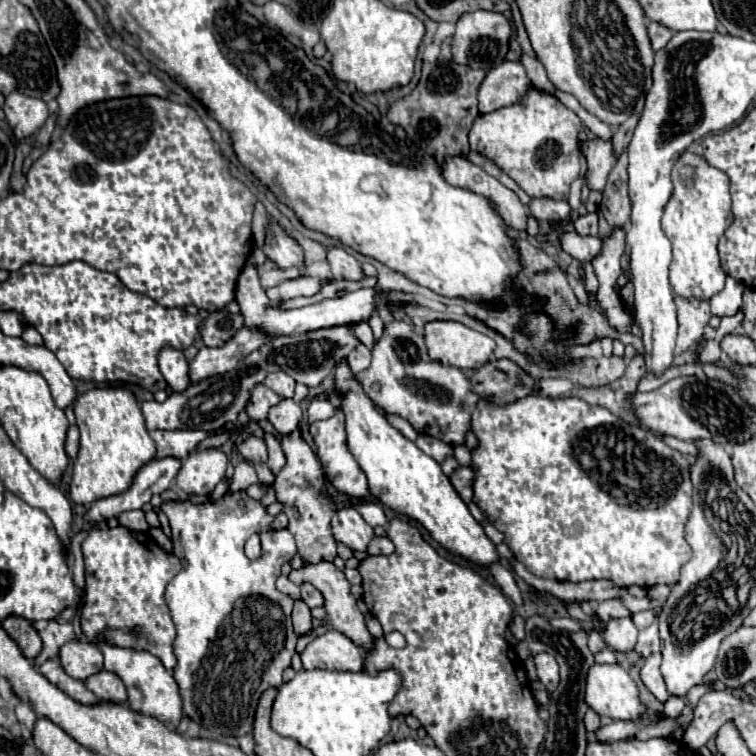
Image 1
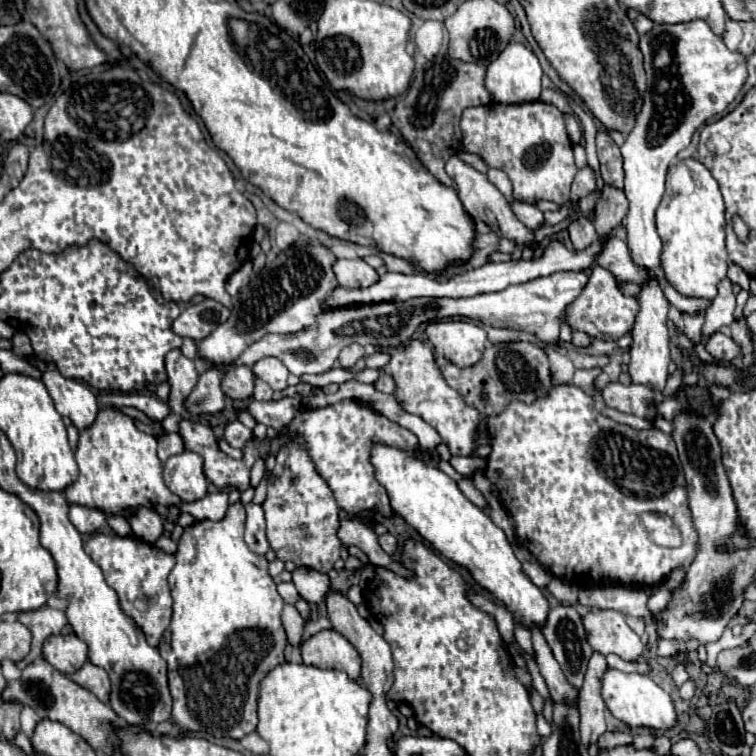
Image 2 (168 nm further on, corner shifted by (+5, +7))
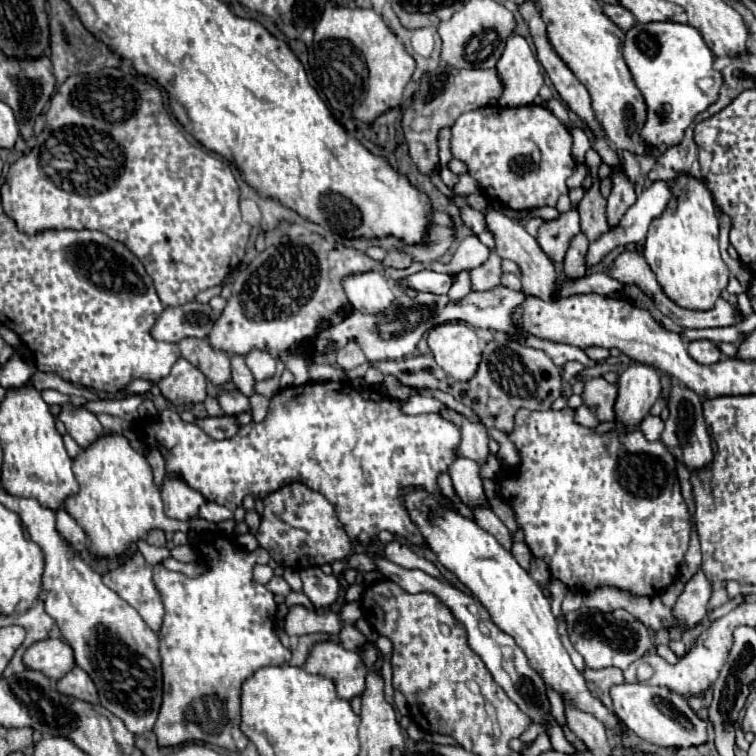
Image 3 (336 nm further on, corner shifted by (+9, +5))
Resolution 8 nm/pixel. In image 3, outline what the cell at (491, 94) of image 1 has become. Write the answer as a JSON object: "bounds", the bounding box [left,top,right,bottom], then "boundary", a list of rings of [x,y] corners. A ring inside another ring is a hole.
{"bounds":[497,35,543,107],"boundary":[[[521,35],[509,37],[505,51],[497,63],[497,77],[503,85],[503,93],[499,97],[501,107],[531,105],[543,87],[541,65]]]}

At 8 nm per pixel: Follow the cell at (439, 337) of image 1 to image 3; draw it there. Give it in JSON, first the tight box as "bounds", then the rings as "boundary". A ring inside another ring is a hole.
{"bounds":[429,323,481,381],"boundary":[[[443,323],[429,331],[429,349],[439,367],[453,379],[467,381],[481,361],[481,341],[465,323]]]}

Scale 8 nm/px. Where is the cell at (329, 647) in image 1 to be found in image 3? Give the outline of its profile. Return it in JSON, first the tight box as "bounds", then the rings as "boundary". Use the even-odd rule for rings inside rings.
{"bounds":[303,641,367,701],"boundary":[[[317,641],[303,665],[307,673],[323,675],[333,679],[337,695],[351,701],[365,689],[367,669],[355,651],[345,649],[341,643]]]}

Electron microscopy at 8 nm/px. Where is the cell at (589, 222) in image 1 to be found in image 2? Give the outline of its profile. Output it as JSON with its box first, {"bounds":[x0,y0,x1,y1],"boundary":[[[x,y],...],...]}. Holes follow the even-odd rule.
{"bounds":[569,217,597,251],"boundary":[[[579,217],[577,221],[569,225],[569,237],[571,237],[573,247],[577,251],[583,251],[597,239],[597,233],[593,229],[593,223],[587,217]]]}

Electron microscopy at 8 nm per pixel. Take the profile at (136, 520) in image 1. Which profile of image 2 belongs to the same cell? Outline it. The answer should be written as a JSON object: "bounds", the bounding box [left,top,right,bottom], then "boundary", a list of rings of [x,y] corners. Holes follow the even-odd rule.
{"bounds":[129,507,163,543],"boundary":[[[137,507],[137,509],[131,509],[131,517],[129,517],[129,523],[131,523],[131,527],[133,527],[133,533],[139,537],[139,539],[143,539],[143,541],[147,541],[147,543],[155,543],[161,535],[163,535],[163,519],[155,513],[155,511],[151,511],[151,509],[147,509],[147,507]]]}

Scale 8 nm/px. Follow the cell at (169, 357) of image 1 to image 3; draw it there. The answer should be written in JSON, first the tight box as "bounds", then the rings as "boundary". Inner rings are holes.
{"bounds":[157,359,205,405],"boundary":[[[177,359],[171,373],[157,383],[163,397],[171,405],[189,405],[189,403],[203,403],[205,401],[205,375],[193,367],[187,359]]]}

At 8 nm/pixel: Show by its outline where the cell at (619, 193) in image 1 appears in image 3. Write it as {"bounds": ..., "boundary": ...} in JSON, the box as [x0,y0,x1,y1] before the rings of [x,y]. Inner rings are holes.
{"bounds":[579,187,609,241],"boundary":[[[591,187],[585,197],[579,203],[579,215],[581,215],[581,231],[589,241],[595,241],[601,233],[609,229],[607,215],[605,215],[605,199],[601,197],[597,187]]]}

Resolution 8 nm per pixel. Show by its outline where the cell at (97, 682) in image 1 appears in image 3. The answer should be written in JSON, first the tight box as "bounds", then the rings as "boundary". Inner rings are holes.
{"bounds":[57,667,99,705],"boundary":[[[73,667],[65,677],[61,677],[57,681],[57,691],[65,693],[65,695],[73,695],[73,697],[83,699],[93,705],[99,703],[95,683],[93,683],[93,679],[89,679],[89,675],[81,667]]]}

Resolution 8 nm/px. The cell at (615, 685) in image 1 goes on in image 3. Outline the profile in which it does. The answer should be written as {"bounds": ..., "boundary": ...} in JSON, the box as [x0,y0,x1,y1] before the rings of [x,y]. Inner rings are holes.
{"bounds":[611,683,707,749],"boundary":[[[619,683],[617,687],[611,687],[611,699],[613,713],[619,717],[619,721],[625,723],[627,729],[633,731],[637,737],[653,745],[677,749],[701,745],[707,741],[707,723],[691,711],[681,695],[669,691],[667,687],[653,687],[645,683]]]}

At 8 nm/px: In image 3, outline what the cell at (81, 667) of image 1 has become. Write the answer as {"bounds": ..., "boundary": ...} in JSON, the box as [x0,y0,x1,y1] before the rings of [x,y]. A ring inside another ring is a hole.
{"bounds":[23,639,75,679],"boundary":[[[45,639],[33,643],[25,655],[23,661],[27,669],[41,671],[49,679],[61,679],[61,675],[69,673],[75,667],[73,649],[63,639]]]}

